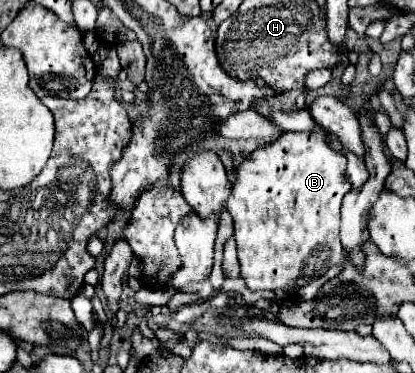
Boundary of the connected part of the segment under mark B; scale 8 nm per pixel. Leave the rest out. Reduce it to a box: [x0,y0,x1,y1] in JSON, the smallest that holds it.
[227,128,351,290]

